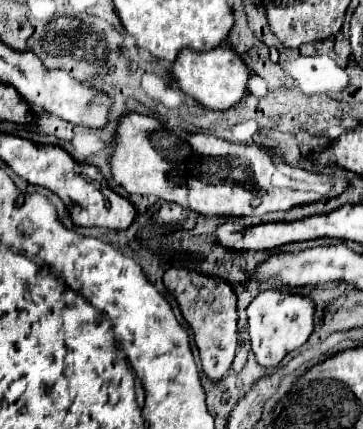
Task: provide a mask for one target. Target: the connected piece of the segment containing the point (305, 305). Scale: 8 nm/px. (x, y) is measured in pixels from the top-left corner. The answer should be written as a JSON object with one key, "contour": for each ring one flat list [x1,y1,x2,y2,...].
{"contour":[[265,289,247,307,249,315,249,335,257,363,263,367,275,367,281,359,299,349,313,333,315,301,303,295,295,295,289,289]]}

